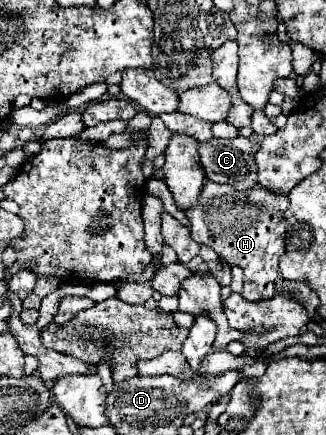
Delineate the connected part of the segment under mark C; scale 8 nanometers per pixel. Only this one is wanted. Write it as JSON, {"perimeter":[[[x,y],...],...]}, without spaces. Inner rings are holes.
{"perimeter":[[[239,136],[235,140],[209,140],[199,144],[201,166],[209,180],[233,186],[239,192],[257,186],[257,164],[253,162],[253,142]]]}

